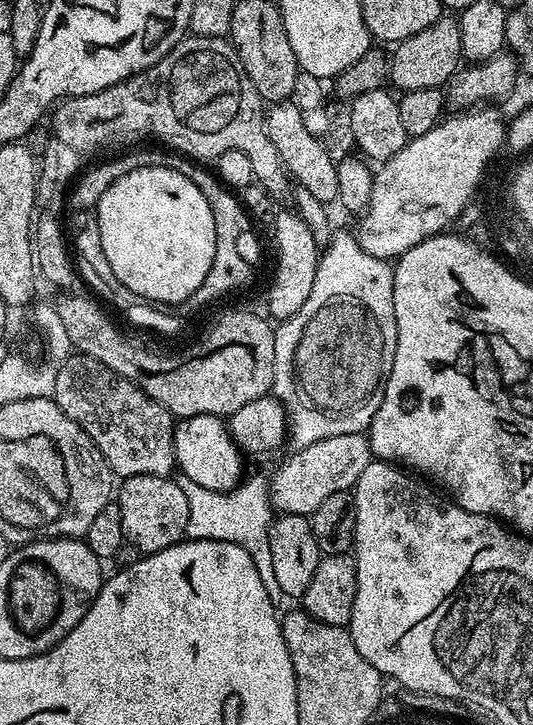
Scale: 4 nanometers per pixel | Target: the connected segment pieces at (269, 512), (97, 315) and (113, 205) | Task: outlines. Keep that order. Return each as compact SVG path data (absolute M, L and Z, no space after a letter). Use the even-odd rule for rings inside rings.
M180 476L178 482L182 486L182 494L186 494L186 502L190 506L187 535L193 540L221 540L242 546L242 550L254 558L254 566L258 566L258 574L262 577L262 586L266 586L266 594L270 594L270 602L277 613L283 614L293 611L294 598L278 586L274 578L274 562L270 562L268 527L273 522L274 512L270 507L269 481L265 477L263 480L260 476L250 476L226 493L211 492L190 482L190 478Z
M64 294L61 300L55 301L56 309L58 310L58 318L62 318L62 326L66 326L66 334L70 334L70 342L73 349L77 353L94 358L98 362L102 362L102 366L106 366L110 370L114 370L114 374L118 374L122 378L126 378L130 382L134 382L134 386L144 389L145 394L150 398L154 398L154 402L158 402L168 412L172 413L173 417L183 418L186 416L218 416L227 418L234 414L234 410L238 410L241 406L246 406L246 402L254 402L254 398L262 398L269 395L272 390L272 379L274 378L274 338L276 337L273 325L269 323L263 315L259 316L256 312L224 312L189 348L184 348L181 352L148 352L148 348L144 344L139 344L136 340L131 340L98 305L95 304L93 297L88 296L68 296L72 294Z
M142 166L122 174L122 178L118 178L114 182L114 186L110 186L110 190L106 190L102 194L100 201L96 203L94 221L96 228L100 232L102 250L105 251L106 259L110 262L111 270L114 270L114 274L117 275L121 289L127 290L129 288L133 292L133 297L139 298L141 301L151 302L157 306L174 306L172 304L180 304L183 300L190 298L192 300L197 295L199 288L204 284L206 274L210 271L211 262L214 261L214 212L210 210L210 202L206 202L202 190L198 190L198 186L194 186L194 182L190 182L190 178L186 178L186 174L178 174L178 170L167 168L166 166Z

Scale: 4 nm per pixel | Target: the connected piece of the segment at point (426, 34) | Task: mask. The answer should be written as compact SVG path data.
M441 14L433 24L426 26L426 30L418 30L418 34L399 41L393 48L396 49L390 52L388 79L397 93L427 88L443 89L455 77L462 64L464 51L459 19L452 17L451 20L448 14Z

